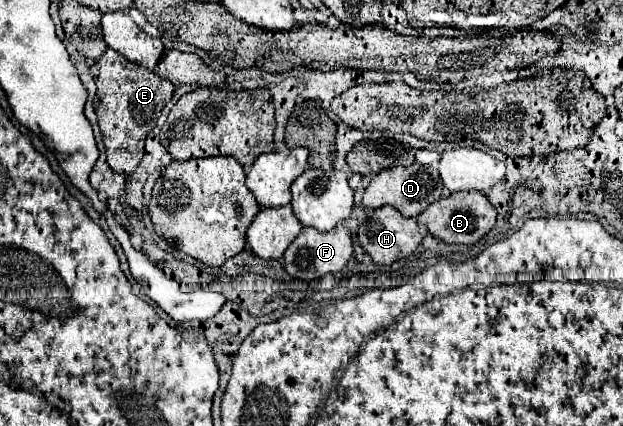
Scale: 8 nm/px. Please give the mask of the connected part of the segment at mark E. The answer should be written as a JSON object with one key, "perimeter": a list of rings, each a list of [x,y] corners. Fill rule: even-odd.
{"perimeter":[[[108,48],[96,64],[90,68],[90,74],[96,82],[94,110],[98,116],[98,126],[104,136],[108,164],[118,174],[132,174],[144,154],[144,140],[148,132],[156,126],[156,120],[162,108],[170,102],[174,86],[168,80],[162,80],[152,70],[130,64],[122,54]]]}

